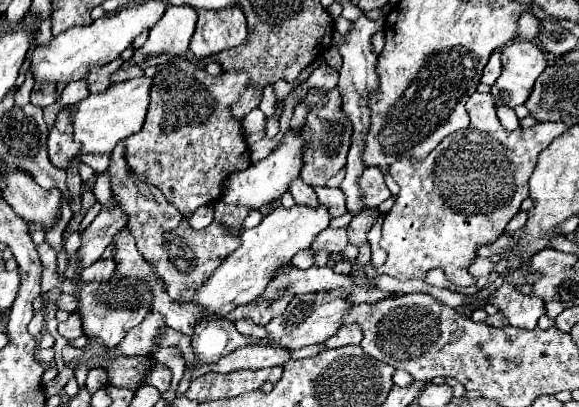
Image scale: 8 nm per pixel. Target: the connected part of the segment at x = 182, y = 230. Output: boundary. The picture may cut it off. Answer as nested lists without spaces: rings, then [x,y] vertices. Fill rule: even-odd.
[[[124,142],[114,148],[112,164],[108,168],[112,178],[112,192],[116,202],[128,212],[128,230],[136,238],[138,252],[146,262],[152,264],[158,280],[164,282],[164,288],[174,302],[188,302],[188,292],[194,292],[212,276],[220,266],[222,258],[240,246],[240,238],[230,234],[220,222],[212,222],[202,230],[194,230],[180,212],[166,202],[164,194],[156,186],[146,186],[128,178],[128,166],[124,166]]]

